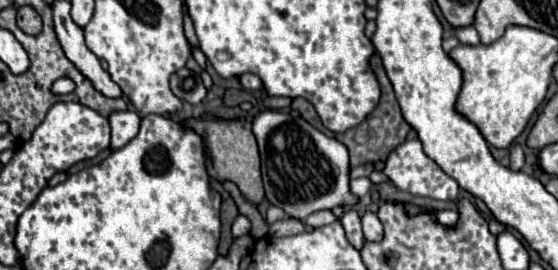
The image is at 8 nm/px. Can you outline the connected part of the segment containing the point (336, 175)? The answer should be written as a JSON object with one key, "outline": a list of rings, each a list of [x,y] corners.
{"outline":[[[271,109],[253,119],[253,135],[261,153],[265,197],[269,203],[285,209],[289,217],[303,221],[321,209],[353,207],[359,203],[359,197],[349,189],[349,151],[335,137],[327,137],[303,117]]]}

